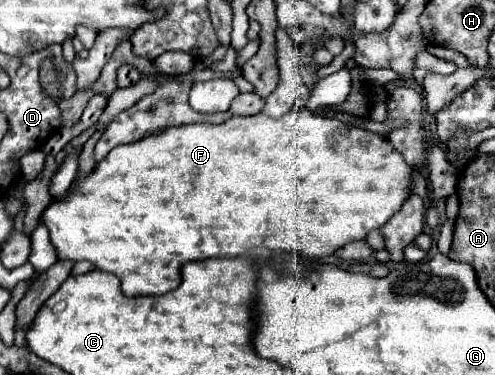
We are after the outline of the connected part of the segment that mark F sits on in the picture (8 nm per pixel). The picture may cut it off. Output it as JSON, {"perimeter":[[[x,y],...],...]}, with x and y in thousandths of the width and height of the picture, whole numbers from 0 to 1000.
{"perimeter":[[[602,280],[582,307],[566,317],[549,317],[541,307],[501,307],[485,312],[473,307],[461,323],[444,333],[424,328],[396,328],[396,333],[368,333],[368,339],[343,339],[331,344],[319,360],[291,365],[287,376],[275,376],[271,387],[242,387],[226,397],[182,467],[162,472],[162,483],[137,509],[133,531],[105,536],[93,563],[85,568],[85,595],[101,616],[101,637],[113,659],[117,691],[141,691],[141,696],[182,696],[202,723],[230,728],[242,755],[246,776],[259,792],[275,787],[331,787],[339,776],[352,776],[364,760],[364,723],[384,696],[412,696],[432,685],[485,685],[505,680],[513,669],[578,669],[626,691],[651,691],[679,664],[695,659],[699,648],[739,637],[739,627],[752,611],[768,611],[796,568],[808,563],[812,541],[832,515],[832,472],[836,445],[816,429],[816,419],[792,397],[792,381],[760,355],[747,355],[731,339],[715,339],[703,328],[691,328],[683,317],[663,317],[655,307],[630,301],[618,285]]]}

